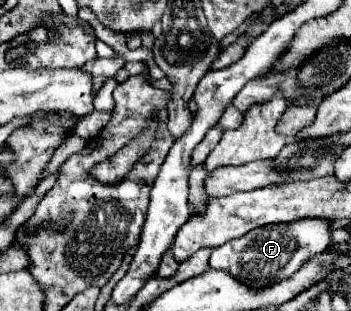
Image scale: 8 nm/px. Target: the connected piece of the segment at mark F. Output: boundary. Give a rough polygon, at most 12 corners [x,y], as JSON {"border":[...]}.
{"border":[[320,218],[268,224],[210,254],[254,290],[296,274],[330,244]]}

